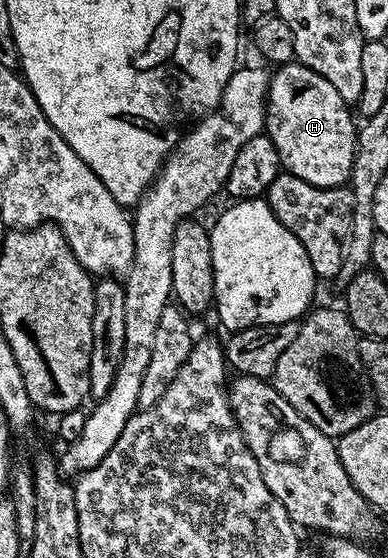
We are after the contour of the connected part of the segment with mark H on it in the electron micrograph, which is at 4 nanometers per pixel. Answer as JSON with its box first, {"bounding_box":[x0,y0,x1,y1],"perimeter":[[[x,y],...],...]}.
{"bounding_box":[265,64,357,188],"perimeter":[[[280,64],[270,73],[265,135],[277,146],[280,165],[297,178],[313,182],[313,186],[342,188],[350,181],[357,131],[357,120],[351,112],[332,84],[309,66]]]}

